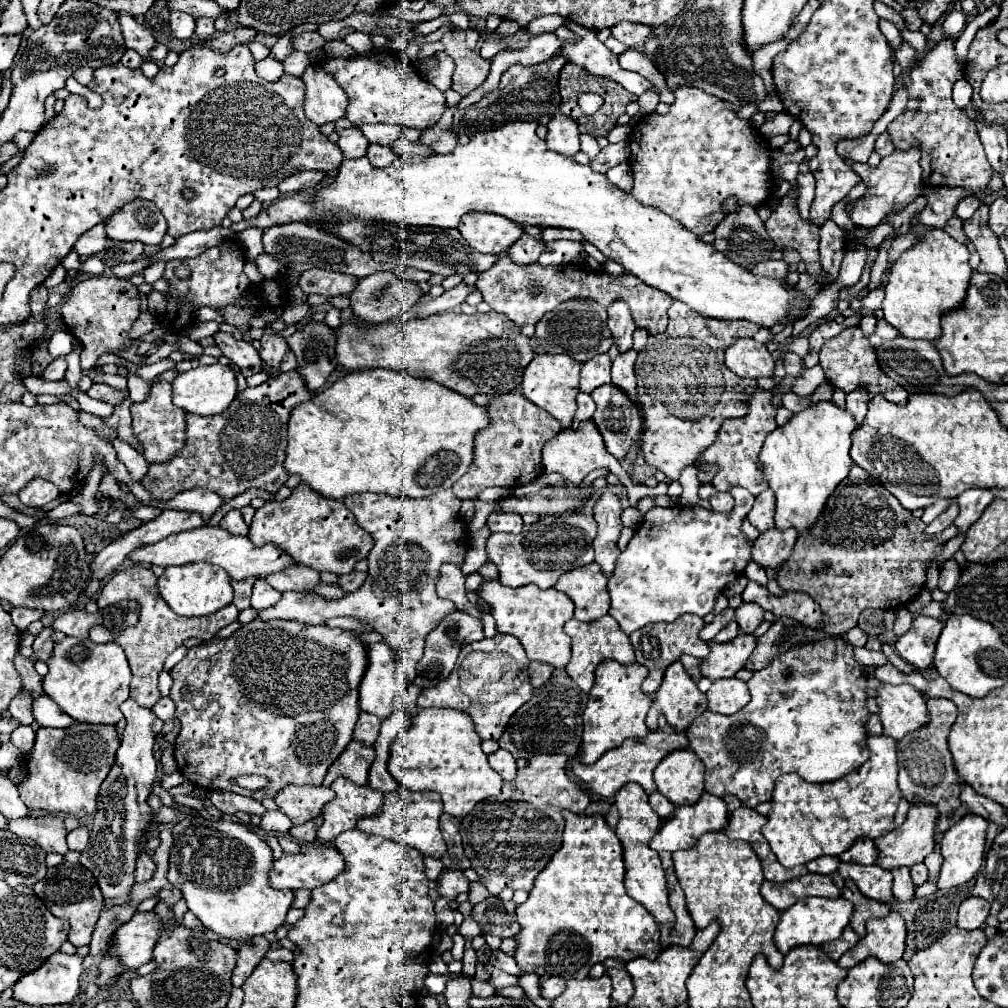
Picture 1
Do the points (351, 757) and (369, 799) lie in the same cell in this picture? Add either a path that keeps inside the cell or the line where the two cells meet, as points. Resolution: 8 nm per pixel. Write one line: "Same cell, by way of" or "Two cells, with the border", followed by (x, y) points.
Two cells, with the border (330, 787), (338, 778), (341, 777), (350, 780), (350, 782), (353, 782), (354, 784), (358, 784), (358, 786), (367, 785)

